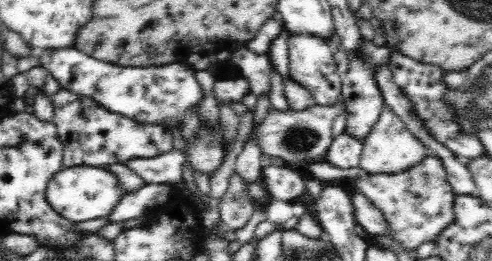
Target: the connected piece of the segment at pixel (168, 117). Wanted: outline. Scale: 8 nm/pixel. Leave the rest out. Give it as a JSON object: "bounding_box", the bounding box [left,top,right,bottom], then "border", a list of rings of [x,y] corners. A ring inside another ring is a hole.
{"bounding_box":[40,46,204,132],"border":[[[72,46],[44,50],[40,54],[40,70],[46,70],[60,84],[60,90],[92,98],[110,114],[122,114],[146,126],[164,126],[170,132],[182,130],[188,116],[200,106],[204,98],[202,86],[196,80],[196,70],[190,70],[184,62],[130,68],[102,62]]]}

